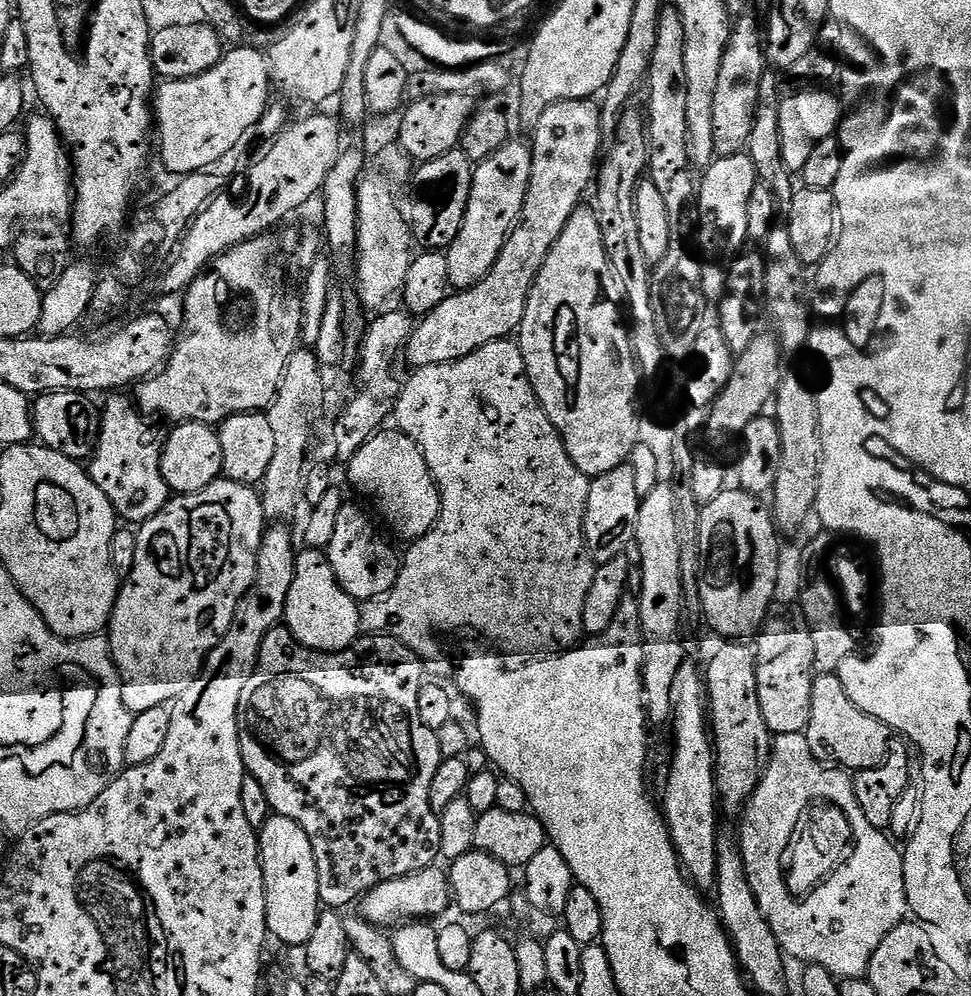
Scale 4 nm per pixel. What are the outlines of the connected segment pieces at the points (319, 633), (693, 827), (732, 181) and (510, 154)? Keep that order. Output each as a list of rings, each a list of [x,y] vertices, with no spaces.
[[[319,548],[297,551],[294,582],[290,586],[284,607],[283,623],[292,631],[292,637],[313,652],[342,652],[356,643],[362,632],[361,605],[351,600],[342,590],[327,555]]]
[[[685,662],[676,675],[676,681],[672,687],[672,718],[670,729],[676,739],[676,745],[672,748],[672,770],[668,776],[668,786],[664,792],[664,804],[662,800],[662,815],[668,821],[668,833],[670,834],[676,852],[680,855],[680,866],[684,869],[689,881],[700,889],[701,893],[708,894],[715,889],[716,871],[718,870],[718,834],[722,829],[722,809],[718,803],[716,793],[716,753],[714,741],[710,735],[710,713],[706,707],[706,684],[702,679],[702,672]]]
[[[747,151],[733,156],[716,156],[703,169],[698,180],[696,210],[698,213],[698,244],[712,256],[731,258],[749,243],[746,222],[750,207],[750,194],[754,194],[756,171]]]
[[[515,138],[509,139],[490,158],[479,161],[472,174],[472,189],[458,230],[458,238],[446,250],[446,274],[449,285],[456,290],[472,288],[498,262],[498,254],[512,232],[530,186],[532,169],[532,149],[527,143],[519,144]]]

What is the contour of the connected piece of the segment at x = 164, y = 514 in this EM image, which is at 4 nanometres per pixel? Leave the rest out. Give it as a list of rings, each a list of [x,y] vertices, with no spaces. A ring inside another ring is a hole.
[[[227,478],[214,481],[210,486],[203,488],[201,492],[191,492],[188,496],[173,495],[169,499],[168,505],[157,516],[150,518],[145,524],[139,525],[136,532],[138,550],[134,554],[134,566],[130,570],[130,574],[123,577],[120,593],[112,611],[112,618],[106,629],[106,639],[112,648],[112,663],[118,673],[119,683],[120,680],[124,683],[121,688],[119,685],[118,699],[123,702],[129,712],[135,714],[154,710],[154,706],[171,705],[182,694],[186,694],[186,690],[190,690],[190,686],[200,677],[208,655],[216,649],[218,642],[226,634],[226,630],[230,630],[232,619],[240,605],[240,599],[251,590],[252,583],[256,580],[256,563],[264,541],[265,531],[266,521],[260,505],[260,492],[255,487],[239,484]]]

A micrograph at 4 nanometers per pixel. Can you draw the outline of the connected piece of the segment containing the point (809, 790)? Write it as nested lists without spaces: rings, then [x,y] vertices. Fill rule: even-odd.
[[[804,732],[798,734],[782,734],[776,736],[772,741],[772,760],[768,763],[768,769],[764,772],[763,778],[760,780],[759,786],[754,790],[754,794],[744,805],[742,809],[742,817],[744,821],[738,827],[739,847],[742,856],[744,857],[745,874],[747,874],[750,886],[754,890],[754,894],[758,898],[758,906],[762,910],[762,914],[766,918],[766,922],[770,922],[770,930],[774,930],[774,938],[778,938],[780,943],[780,951],[784,953],[785,957],[796,960],[804,960],[805,965],[822,964],[825,968],[829,968],[832,975],[837,978],[845,980],[858,979],[860,977],[867,977],[868,967],[874,958],[874,954],[878,950],[878,946],[882,946],[882,940],[886,938],[886,934],[890,934],[890,930],[894,930],[899,924],[905,923],[906,917],[909,915],[910,909],[908,906],[908,895],[906,894],[906,882],[904,881],[904,858],[901,849],[895,848],[887,840],[885,833],[881,829],[870,826],[870,821],[866,819],[866,814],[862,814],[862,806],[858,806],[858,798],[854,794],[853,779],[847,777],[847,773],[842,771],[839,767],[831,766],[827,768],[826,765],[820,764],[817,749],[810,746],[807,735]],[[816,796],[828,796],[828,799],[836,800],[837,804],[843,805],[843,808],[848,812],[849,820],[852,820],[853,827],[856,828],[856,836],[860,836],[860,852],[856,852],[856,856],[852,856],[852,864],[848,864],[848,868],[844,868],[844,872],[840,872],[840,876],[836,876],[836,880],[832,880],[832,884],[827,884],[819,895],[815,895],[815,899],[810,900],[806,908],[795,908],[790,906],[787,898],[787,893],[784,892],[784,885],[781,884],[780,876],[780,852],[784,852],[784,840],[788,840],[788,832],[792,832],[792,824],[796,824],[796,816],[800,816],[800,811],[803,810],[804,804],[808,804],[808,800],[816,800]]]

